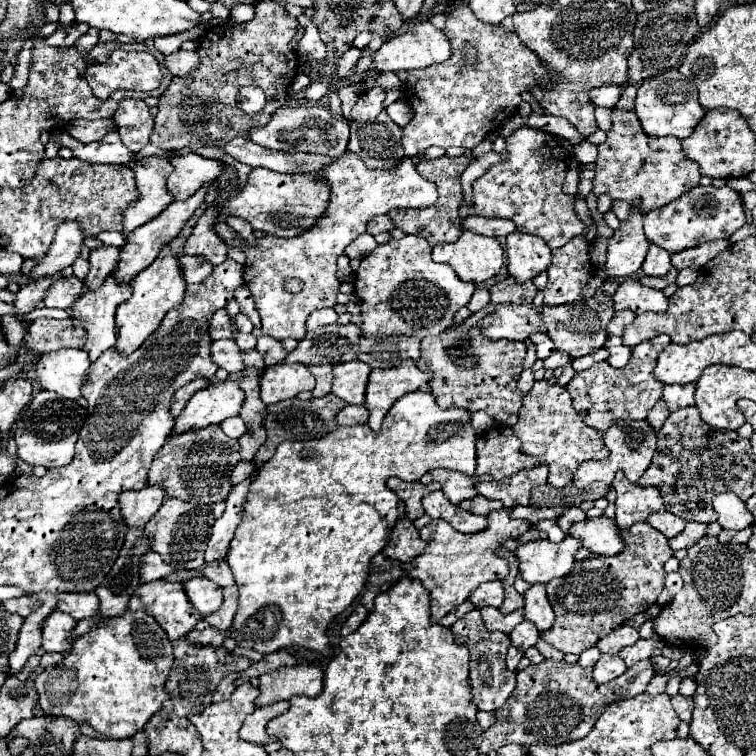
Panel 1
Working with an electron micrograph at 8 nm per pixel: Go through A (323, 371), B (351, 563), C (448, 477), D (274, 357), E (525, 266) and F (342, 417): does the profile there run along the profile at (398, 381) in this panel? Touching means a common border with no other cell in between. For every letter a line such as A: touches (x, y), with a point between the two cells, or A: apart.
A: apart
B: touches (389, 409)
C: apart
D: apart
E: apart
F: touches (368, 413)

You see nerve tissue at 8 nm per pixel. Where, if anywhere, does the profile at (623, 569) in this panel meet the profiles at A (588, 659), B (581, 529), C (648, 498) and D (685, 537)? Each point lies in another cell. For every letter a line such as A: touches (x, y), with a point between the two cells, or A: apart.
A: touches (586, 649)
B: touches (618, 553)
C: touches (633, 524)
D: touches (670, 547)

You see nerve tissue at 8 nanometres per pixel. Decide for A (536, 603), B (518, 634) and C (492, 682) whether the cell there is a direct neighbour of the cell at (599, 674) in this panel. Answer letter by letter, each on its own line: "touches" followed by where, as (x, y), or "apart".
A: apart
B: apart
C: apart

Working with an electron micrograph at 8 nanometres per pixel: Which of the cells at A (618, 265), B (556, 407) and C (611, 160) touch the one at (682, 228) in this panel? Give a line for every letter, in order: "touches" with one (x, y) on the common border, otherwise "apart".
A: touches (643, 229)
B: apart
C: touches (671, 201)

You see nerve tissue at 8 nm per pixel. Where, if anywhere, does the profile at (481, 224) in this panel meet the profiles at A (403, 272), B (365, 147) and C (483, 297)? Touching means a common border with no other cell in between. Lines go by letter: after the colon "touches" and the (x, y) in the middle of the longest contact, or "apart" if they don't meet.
A: apart
B: apart
C: apart

